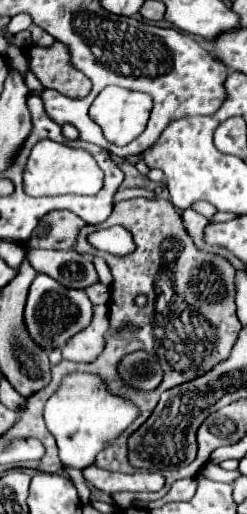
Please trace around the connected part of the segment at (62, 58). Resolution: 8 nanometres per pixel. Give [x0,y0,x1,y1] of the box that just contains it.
[26,42,91,98]

